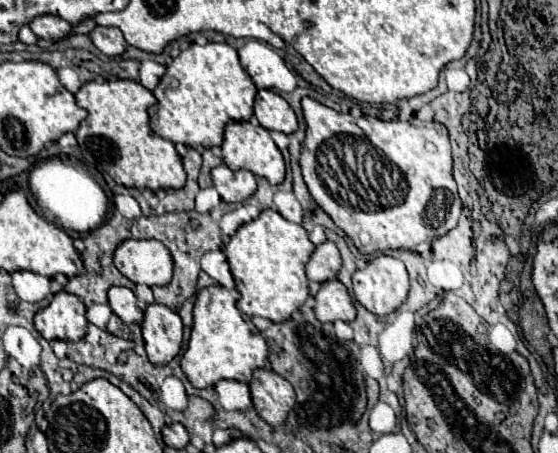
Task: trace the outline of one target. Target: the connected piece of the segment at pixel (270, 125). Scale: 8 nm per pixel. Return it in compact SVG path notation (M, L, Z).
M258 90L254 112L266 130L292 134L298 130L298 120L290 104L272 90Z

